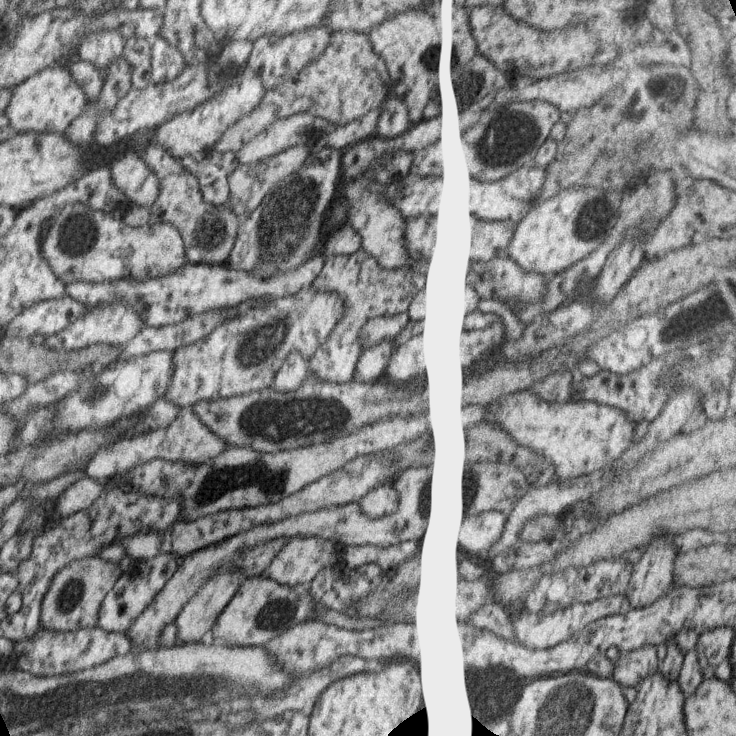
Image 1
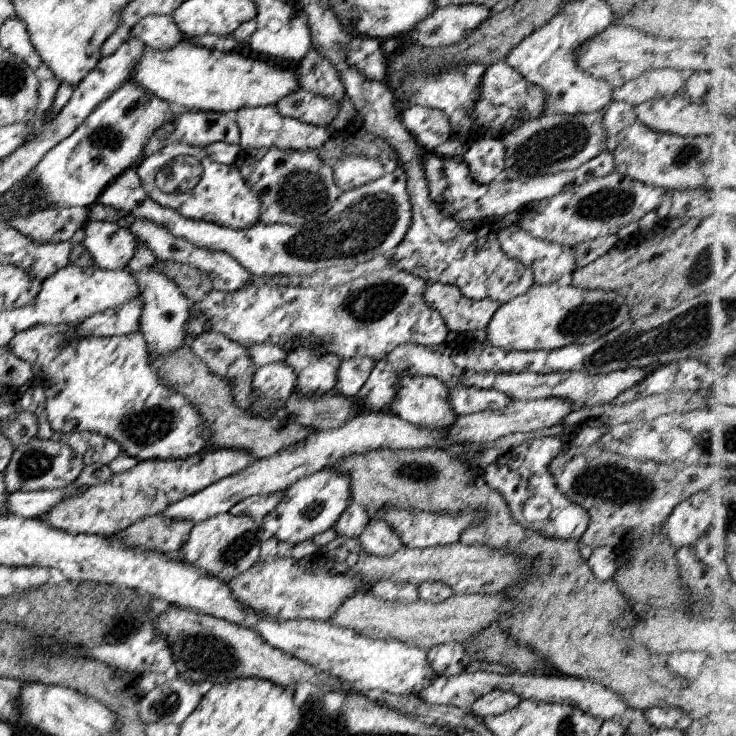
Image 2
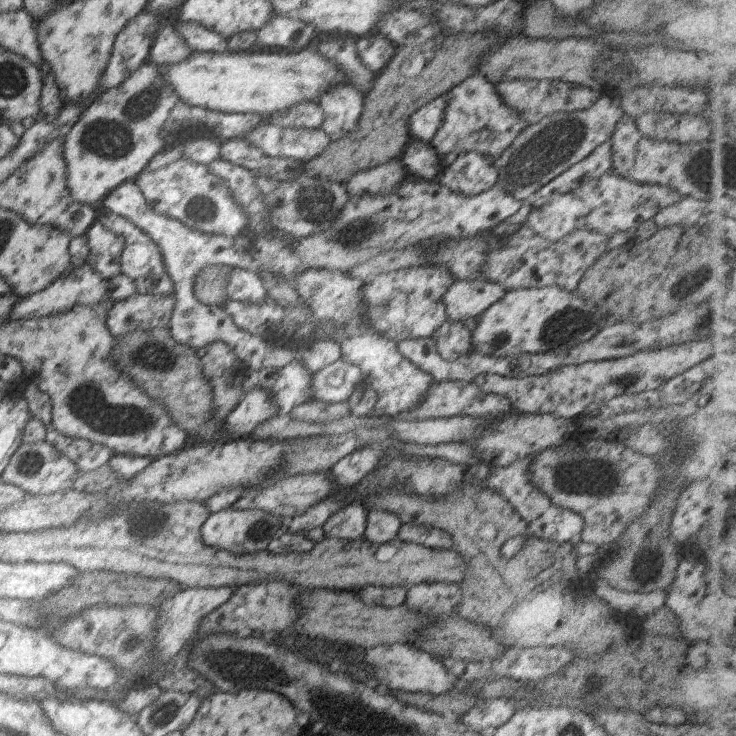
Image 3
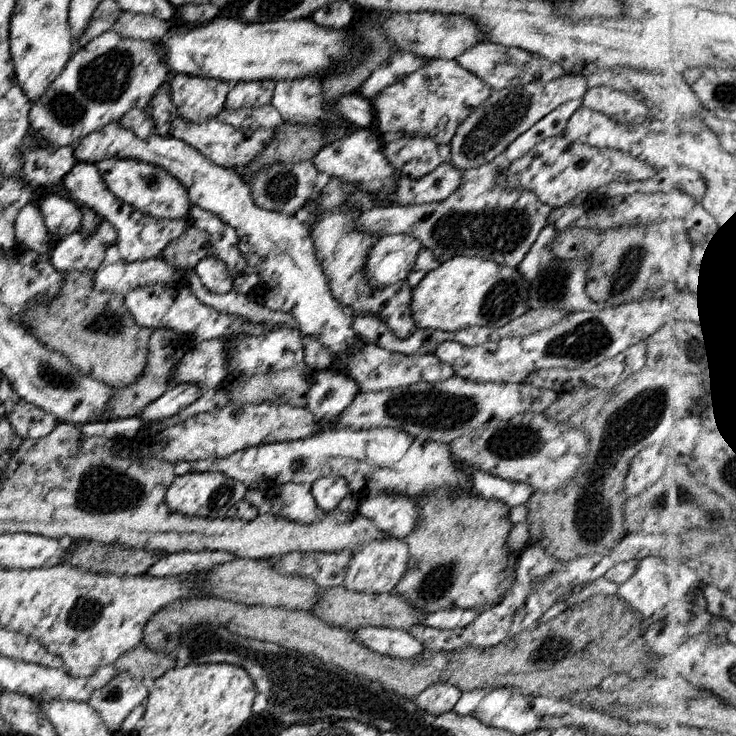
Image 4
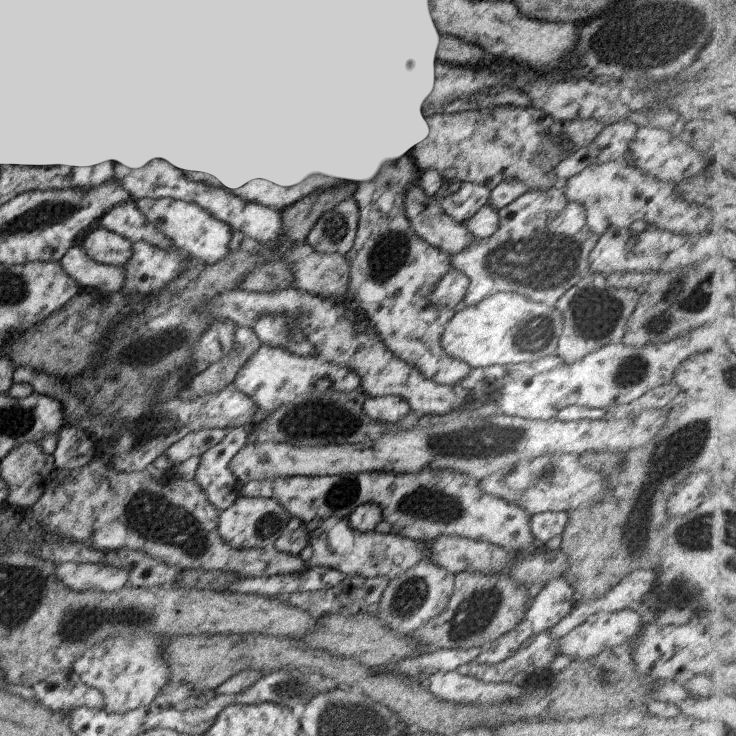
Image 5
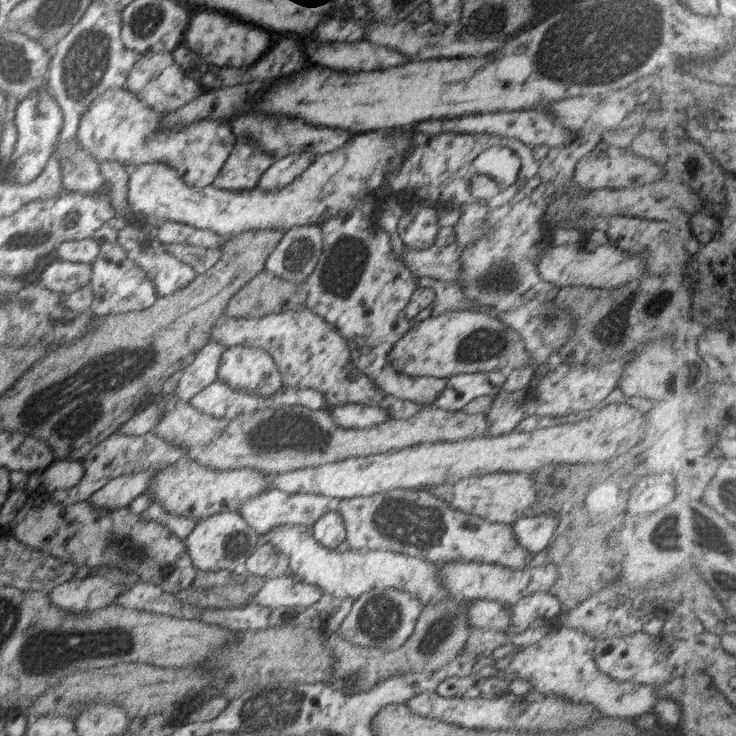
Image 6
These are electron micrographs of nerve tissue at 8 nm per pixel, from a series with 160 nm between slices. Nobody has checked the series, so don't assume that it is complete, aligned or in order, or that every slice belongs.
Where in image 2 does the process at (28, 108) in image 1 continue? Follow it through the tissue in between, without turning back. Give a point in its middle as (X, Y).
(217, 11)

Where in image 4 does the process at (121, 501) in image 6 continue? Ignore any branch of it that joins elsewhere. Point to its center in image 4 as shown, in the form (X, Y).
(179, 397)

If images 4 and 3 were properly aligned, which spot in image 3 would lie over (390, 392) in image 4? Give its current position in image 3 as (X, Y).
(436, 424)

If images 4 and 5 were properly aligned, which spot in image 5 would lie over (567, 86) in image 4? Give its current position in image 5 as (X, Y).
(615, 119)

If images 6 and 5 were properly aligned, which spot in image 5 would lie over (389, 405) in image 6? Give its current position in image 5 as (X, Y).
(425, 389)

